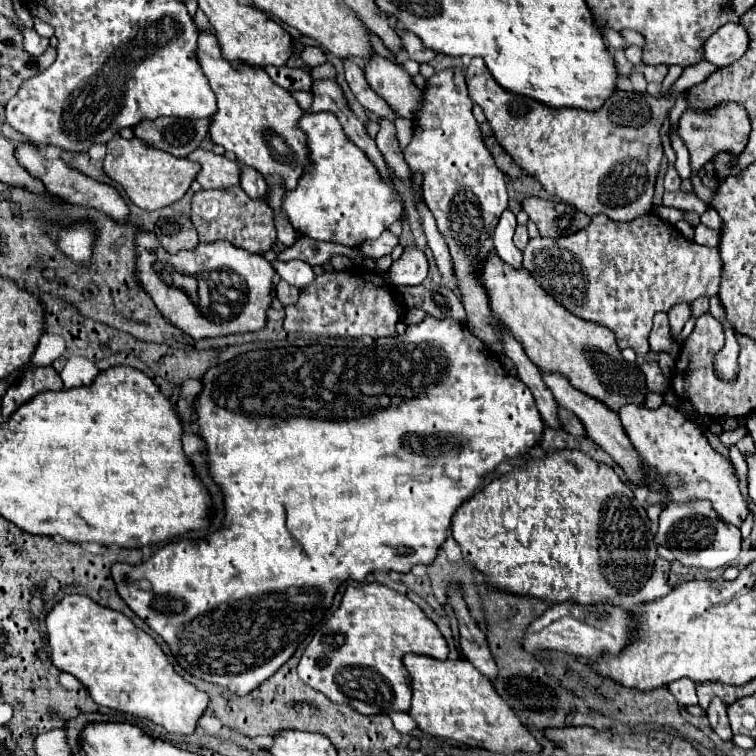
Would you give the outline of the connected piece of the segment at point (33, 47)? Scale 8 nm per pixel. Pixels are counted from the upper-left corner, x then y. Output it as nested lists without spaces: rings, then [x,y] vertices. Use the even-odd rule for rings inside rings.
[[[24,29],[24,49],[30,53],[30,55],[42,55],[44,49],[48,47],[48,39],[42,39],[36,31],[30,31],[30,29]]]

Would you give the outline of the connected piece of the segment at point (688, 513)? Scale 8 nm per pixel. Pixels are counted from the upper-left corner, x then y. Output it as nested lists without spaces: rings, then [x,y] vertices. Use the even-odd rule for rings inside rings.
[[[708,501],[694,503],[668,503],[660,513],[660,527],[656,533],[660,545],[668,547],[674,553],[674,559],[684,567],[702,567],[718,569],[734,563],[740,555],[742,536],[739,528],[722,521]]]

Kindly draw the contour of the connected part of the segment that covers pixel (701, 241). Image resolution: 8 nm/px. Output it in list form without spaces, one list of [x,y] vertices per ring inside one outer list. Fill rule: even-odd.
[[[696,225],[696,235],[694,235],[694,241],[698,245],[706,245],[706,247],[718,247],[718,233],[714,229],[708,229],[706,225]]]

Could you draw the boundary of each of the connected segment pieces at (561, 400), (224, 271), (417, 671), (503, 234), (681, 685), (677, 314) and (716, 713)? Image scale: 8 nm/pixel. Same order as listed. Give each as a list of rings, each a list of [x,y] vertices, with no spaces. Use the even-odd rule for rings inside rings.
[[[544,373],[544,383],[546,383],[548,389],[552,391],[556,403],[558,403],[560,407],[572,411],[572,413],[584,423],[586,435],[588,435],[590,439],[594,439],[606,453],[612,455],[612,459],[626,471],[628,479],[630,479],[632,483],[636,483],[636,485],[642,485],[642,477],[644,477],[644,475],[642,475],[642,459],[632,451],[632,445],[630,445],[630,441],[628,441],[628,437],[626,437],[624,429],[622,429],[622,423],[620,423],[620,419],[618,419],[618,413],[616,413],[616,411],[610,411],[604,403],[598,403],[598,401],[592,399],[590,395],[574,389],[574,387],[572,387],[562,375],[558,375],[558,373],[556,373],[556,375]]]
[[[154,233],[136,235],[138,279],[156,307],[176,327],[194,339],[220,337],[230,333],[260,331],[266,323],[266,309],[270,307],[270,289],[274,267],[262,257],[242,251],[226,241],[198,243],[194,251],[168,253]],[[174,271],[196,281],[196,287],[174,285]]]
[[[408,653],[402,659],[412,679],[412,705],[408,715],[416,721],[418,729],[434,735],[460,741],[470,747],[484,747],[492,753],[506,755],[514,751],[540,751],[536,739],[518,721],[514,711],[494,691],[492,681],[474,669],[464,659],[432,659]]]
[[[506,209],[500,217],[496,231],[494,231],[494,249],[502,261],[510,263],[512,267],[520,267],[522,265],[522,253],[512,243],[514,229],[516,229],[516,215]]]
[[[678,679],[674,683],[668,685],[670,693],[678,699],[680,705],[696,705],[698,697],[696,697],[696,683],[690,679]]]
[[[678,303],[678,305],[674,305],[674,307],[668,311],[668,317],[670,317],[672,335],[674,335],[674,339],[676,339],[676,335],[682,331],[682,327],[686,325],[686,321],[690,319],[690,305],[688,305],[688,303]]]
[[[712,697],[712,703],[710,703],[706,715],[708,715],[708,719],[710,719],[712,729],[720,735],[720,739],[730,741],[730,739],[732,739],[732,729],[730,729],[730,725],[728,725],[726,709],[728,709],[728,705],[722,703],[722,699],[714,699],[714,697]]]

